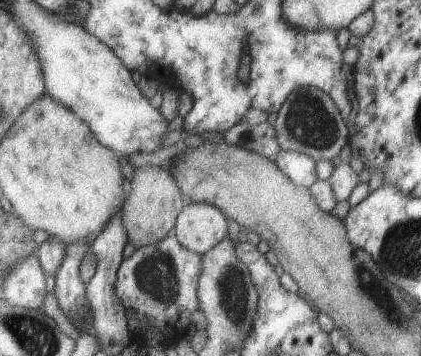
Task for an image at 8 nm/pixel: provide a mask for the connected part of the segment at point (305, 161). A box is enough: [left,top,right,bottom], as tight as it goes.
[273,150,318,189]

